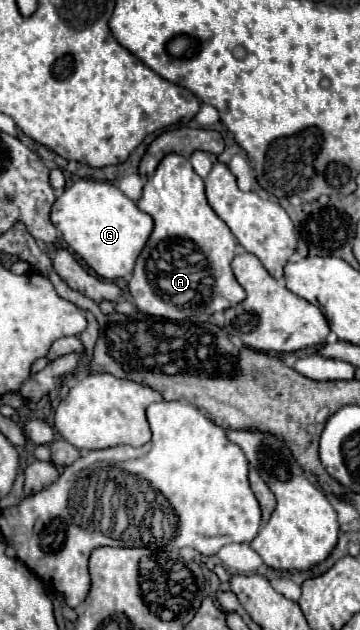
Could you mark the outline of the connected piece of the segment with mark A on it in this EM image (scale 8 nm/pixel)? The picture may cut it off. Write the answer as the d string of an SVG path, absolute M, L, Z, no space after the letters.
M170 153L160 161L154 175L148 177L144 185L144 195L138 201L138 207L154 219L154 231L136 261L132 279L128 283L128 291L138 311L156 317L170 317L172 321L186 321L198 315L212 315L218 311L226 311L244 301L246 291L242 289L242 285L238 285L230 269L236 239L230 233L228 225L208 205L204 195L204 181L196 175L192 163L186 157Z

